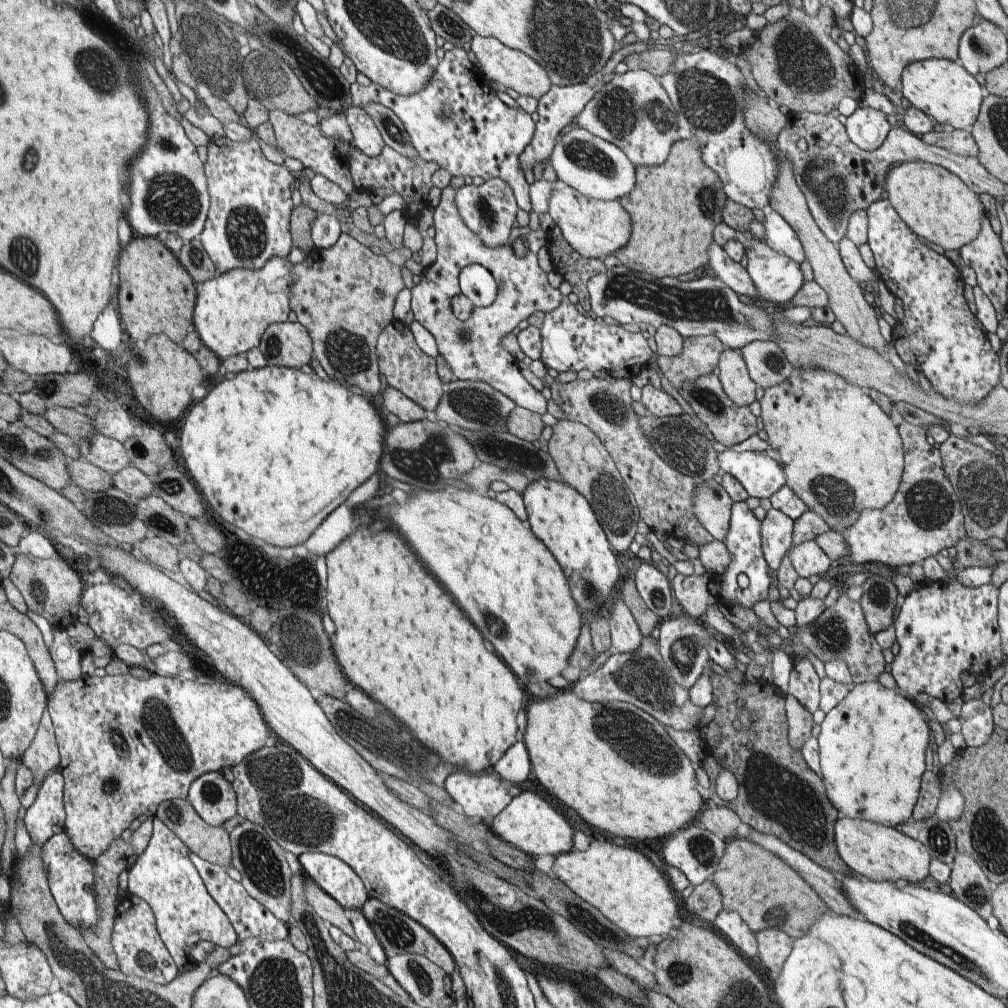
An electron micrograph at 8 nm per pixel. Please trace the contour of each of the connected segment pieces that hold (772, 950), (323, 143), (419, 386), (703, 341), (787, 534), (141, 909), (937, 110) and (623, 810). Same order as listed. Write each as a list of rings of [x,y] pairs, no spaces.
[[[770,926],[758,931],[756,940],[762,966],[772,977],[778,976],[782,972],[784,961],[792,952],[794,939],[777,926]]]
[[[280,109],[269,111],[269,120],[275,132],[277,146],[285,157],[301,160],[303,168],[310,168],[315,174],[326,176],[348,194],[354,192],[356,184],[349,169],[349,160],[337,149],[336,138],[328,138],[319,125],[308,125],[298,119],[297,115],[288,114]]]
[[[395,320],[388,326],[377,342],[380,358],[380,371],[386,376],[386,382],[391,387],[402,391],[408,398],[413,399],[432,416],[440,404],[444,389],[442,379],[437,373],[437,360],[426,355],[414,341],[409,327],[402,321]]]
[[[716,335],[686,337],[682,352],[675,357],[658,355],[657,362],[663,376],[679,390],[684,381],[694,381],[702,375],[716,371],[717,364],[726,348]]]
[[[774,507],[761,522],[761,547],[769,568],[778,570],[780,561],[793,546],[793,520]]]
[[[134,895],[117,907],[117,915],[113,924],[111,943],[116,953],[120,968],[125,975],[140,977],[153,983],[168,985],[178,974],[173,956],[168,954],[165,941],[157,929],[157,919],[153,908],[140,897]]]
[[[940,58],[911,62],[902,71],[901,86],[903,96],[913,107],[932,117],[935,122],[940,122],[947,129],[972,126],[987,95],[984,87],[962,65]]]
[[[560,689],[550,698],[535,699],[533,704],[527,708],[527,727],[522,741],[526,745],[532,765],[534,778],[564,806],[576,810],[578,814],[592,826],[614,834],[619,838],[628,838],[628,840],[656,840],[656,838],[666,838],[678,829],[690,826],[692,822],[698,819],[698,814],[704,810],[707,802],[702,799],[698,791],[698,782],[694,772],[693,763],[684,755],[684,752],[676,745],[676,742],[670,739],[670,736],[664,730],[663,724],[658,722],[653,716],[639,709],[637,706],[625,703],[624,701],[608,701],[606,703],[591,703],[587,700],[578,698],[571,689]]]

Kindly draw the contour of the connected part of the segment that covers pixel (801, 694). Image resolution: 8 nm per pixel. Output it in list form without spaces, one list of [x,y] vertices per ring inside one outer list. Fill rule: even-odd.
[[[808,659],[795,661],[788,679],[787,694],[794,696],[811,713],[818,710],[821,702],[821,679]]]

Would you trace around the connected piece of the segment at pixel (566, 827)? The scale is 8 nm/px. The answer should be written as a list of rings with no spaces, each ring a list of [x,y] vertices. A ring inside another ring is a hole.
[[[522,791],[514,796],[510,804],[494,817],[491,830],[495,837],[510,842],[513,847],[535,856],[557,856],[572,851],[574,828],[568,820],[536,792]]]

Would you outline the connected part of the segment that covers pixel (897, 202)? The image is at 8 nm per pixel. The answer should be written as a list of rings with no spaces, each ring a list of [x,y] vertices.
[[[922,161],[890,168],[885,180],[885,197],[910,230],[944,250],[960,250],[979,235],[981,222],[988,213],[978,196],[959,176],[943,166]]]

